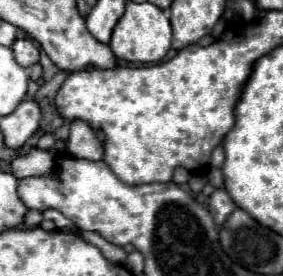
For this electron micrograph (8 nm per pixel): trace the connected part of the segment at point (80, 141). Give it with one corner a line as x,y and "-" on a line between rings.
72,122
70,124
70,138
66,142
66,152
72,158
84,160
102,160
104,146
96,138
96,132
86,122

